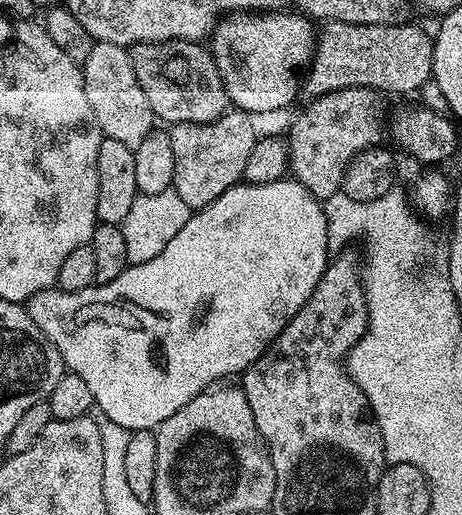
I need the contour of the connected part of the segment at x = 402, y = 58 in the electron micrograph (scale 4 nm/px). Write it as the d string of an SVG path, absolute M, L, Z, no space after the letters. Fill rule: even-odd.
M408 21L390 25L350 25L349 23L323 24L316 36L316 47L312 50L312 62L306 68L302 79L303 94L308 97L334 93L343 87L371 87L377 92L397 91L404 95L407 91L419 92L425 81L432 78L432 45L431 34L427 35L420 27L411 27Z

